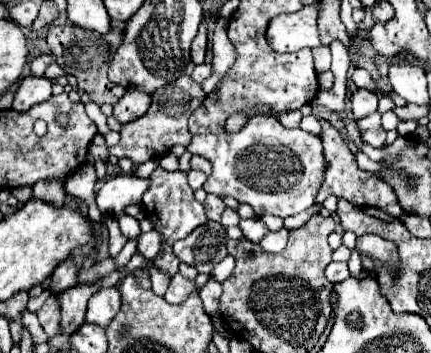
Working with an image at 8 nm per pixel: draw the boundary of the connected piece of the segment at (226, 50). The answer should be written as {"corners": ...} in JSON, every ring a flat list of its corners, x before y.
{"corners":[[217,17,213,29,213,73,203,83,205,93,211,93,217,87,217,83,229,73,233,63,235,63,235,47,227,37,227,19]]}

